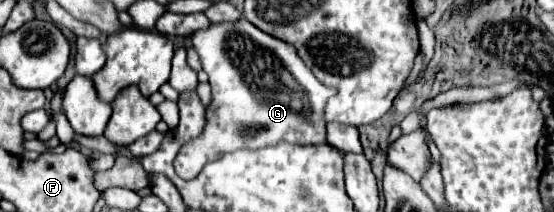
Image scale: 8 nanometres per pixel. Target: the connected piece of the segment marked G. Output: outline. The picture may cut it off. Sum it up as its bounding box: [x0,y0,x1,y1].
[175,17,335,181]

